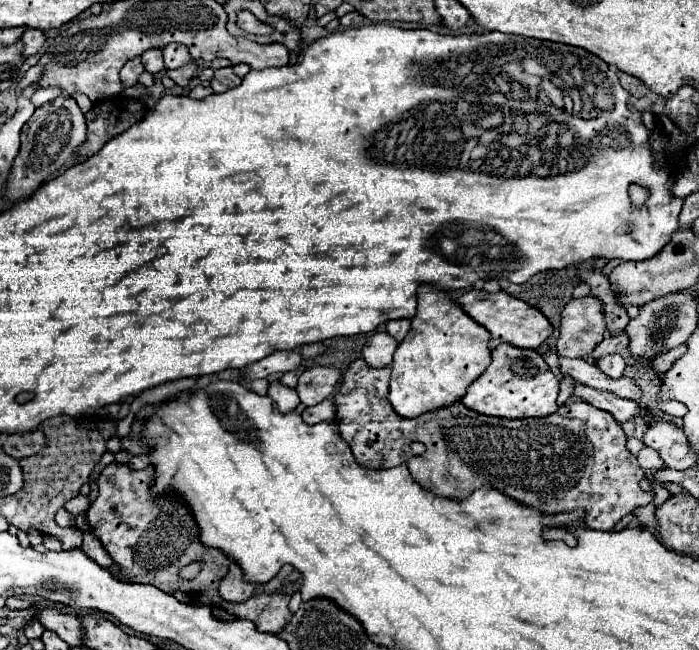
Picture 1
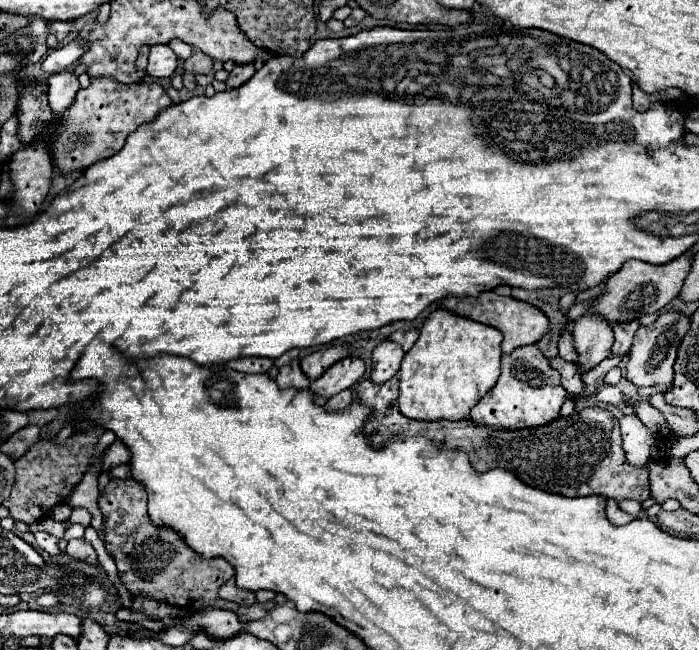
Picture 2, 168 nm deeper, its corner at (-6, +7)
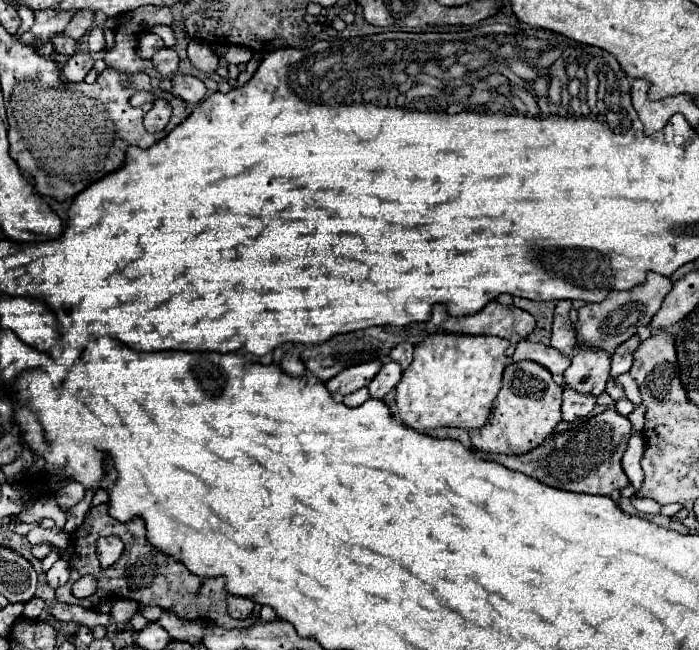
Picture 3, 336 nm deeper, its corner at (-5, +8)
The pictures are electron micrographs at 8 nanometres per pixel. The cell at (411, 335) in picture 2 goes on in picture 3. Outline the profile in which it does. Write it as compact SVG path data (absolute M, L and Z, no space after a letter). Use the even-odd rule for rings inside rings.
M400 343L400 345L396 345L392 351L390 351L390 357L394 359L394 361L398 361L404 369L410 365L410 361L412 361L412 349L414 349L414 345L412 343Z

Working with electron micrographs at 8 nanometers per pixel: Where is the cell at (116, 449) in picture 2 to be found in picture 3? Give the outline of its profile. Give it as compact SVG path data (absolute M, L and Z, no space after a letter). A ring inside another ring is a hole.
M88 489L86 495L84 495L84 499L82 499L80 503L76 503L76 505L68 511L68 521L66 521L66 525L64 525L64 529L66 529L68 533L76 531L76 527L80 527L80 523L84 521L84 515L88 513L88 509L90 509L90 505L92 505L94 491L96 491L96 489Z

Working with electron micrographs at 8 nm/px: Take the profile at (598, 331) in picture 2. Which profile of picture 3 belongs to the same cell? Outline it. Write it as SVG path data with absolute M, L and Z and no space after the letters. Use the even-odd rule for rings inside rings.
M578 345L572 357L572 365L566 369L566 385L580 393L600 395L610 379L610 355L596 351L594 347Z

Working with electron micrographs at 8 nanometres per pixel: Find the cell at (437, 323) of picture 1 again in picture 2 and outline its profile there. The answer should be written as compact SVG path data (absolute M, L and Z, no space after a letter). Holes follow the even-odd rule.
M443 308L435 310L429 314L429 318L423 322L423 328L419 332L419 340L415 342L415 346L405 354L401 370L399 370L399 412L411 420L465 420L469 418L469 412L473 408L473 404L477 404L499 380L501 374L501 332L497 332L495 328L489 328L485 324L477 324L473 320L465 320L463 316L453 316L451 312L445 312Z

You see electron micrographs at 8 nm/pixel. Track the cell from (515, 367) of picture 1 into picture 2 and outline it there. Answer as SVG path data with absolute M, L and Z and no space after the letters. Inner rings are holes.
M531 344L503 356L499 382L493 386L489 396L479 400L479 404L473 408L471 420L477 426L489 426L495 430L537 428L559 418L559 410L565 398L567 392L561 386L559 372L549 368L547 358L541 354L537 344Z

